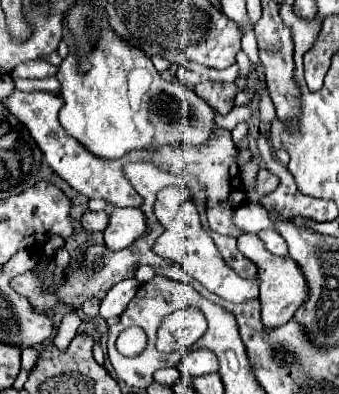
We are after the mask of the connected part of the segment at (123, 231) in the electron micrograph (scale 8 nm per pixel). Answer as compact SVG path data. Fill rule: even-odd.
M116 207L110 213L110 223L104 231L106 247L118 251L130 247L134 241L142 239L148 233L146 217L140 209L120 209Z

